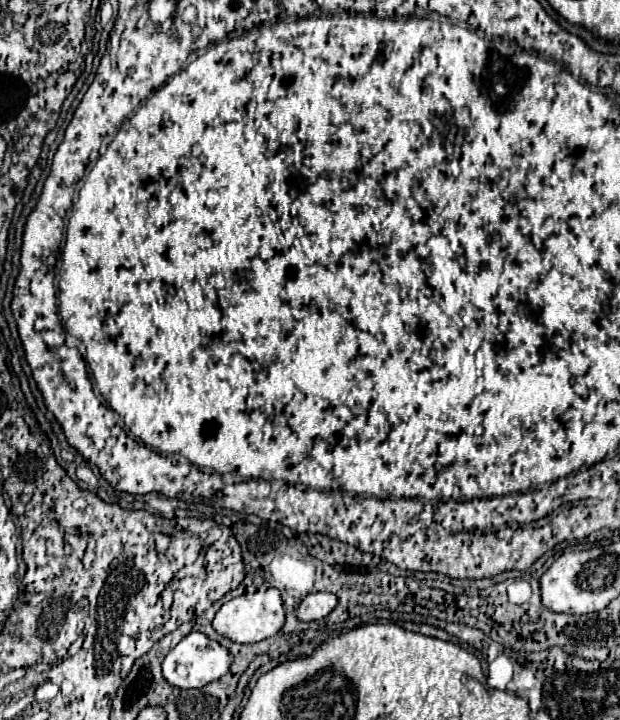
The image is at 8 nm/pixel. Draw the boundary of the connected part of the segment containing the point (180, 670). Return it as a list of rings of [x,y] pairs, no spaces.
[[[190,632],[188,636],[184,636],[176,648],[172,648],[164,662],[162,662],[162,672],[164,672],[164,678],[172,684],[172,686],[178,686],[178,688],[202,688],[214,680],[220,680],[232,666],[232,654],[222,646],[218,644],[216,640],[208,638],[206,634],[202,632]]]

